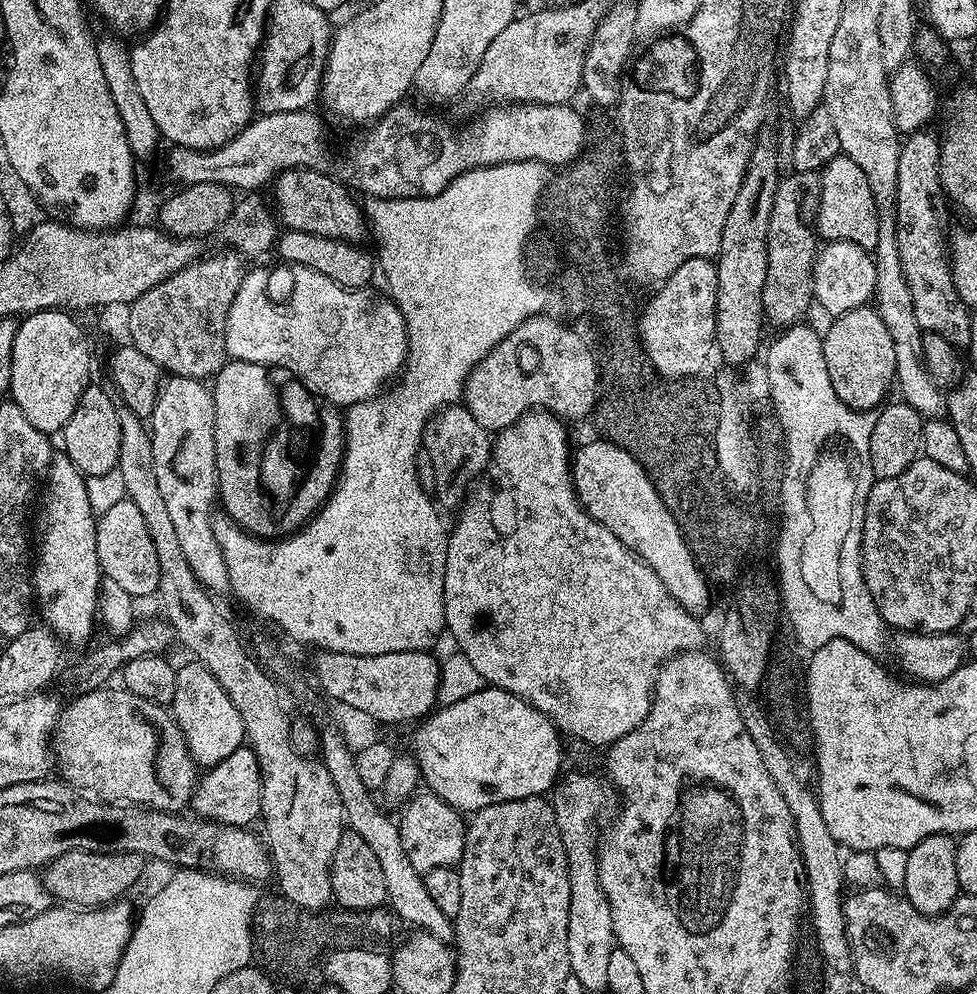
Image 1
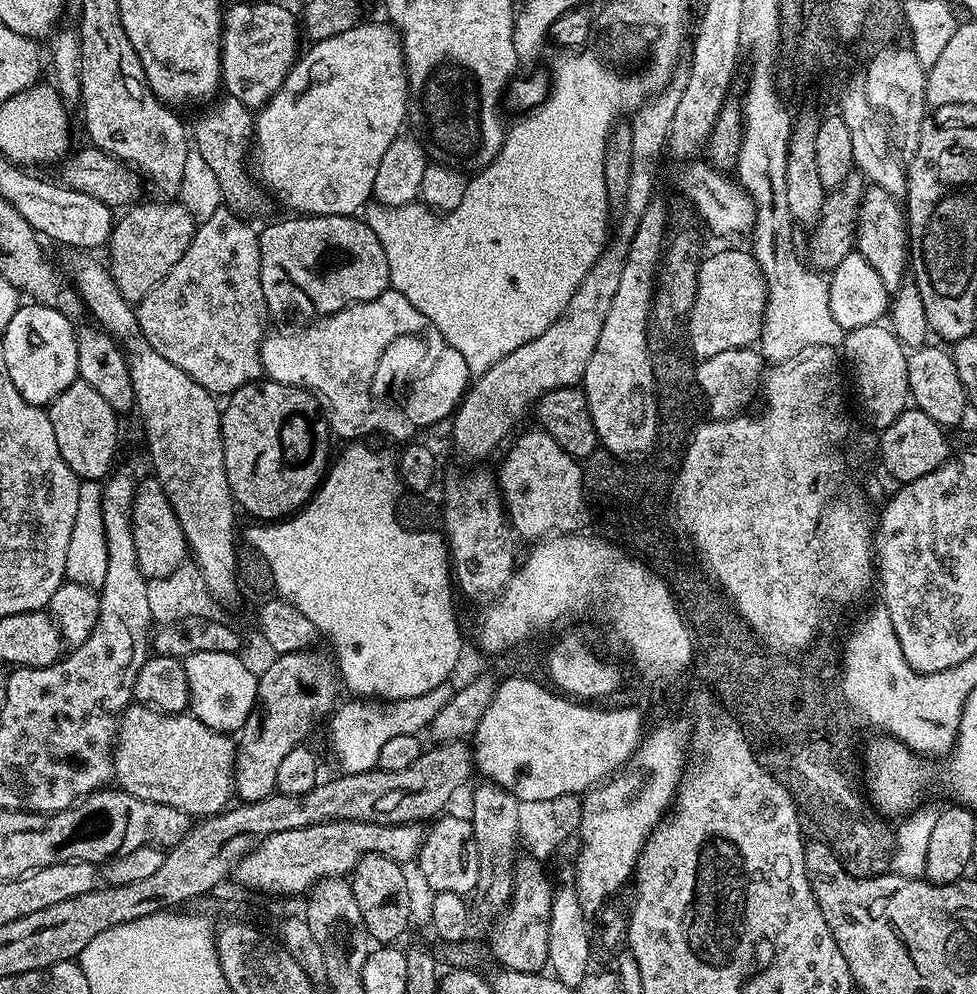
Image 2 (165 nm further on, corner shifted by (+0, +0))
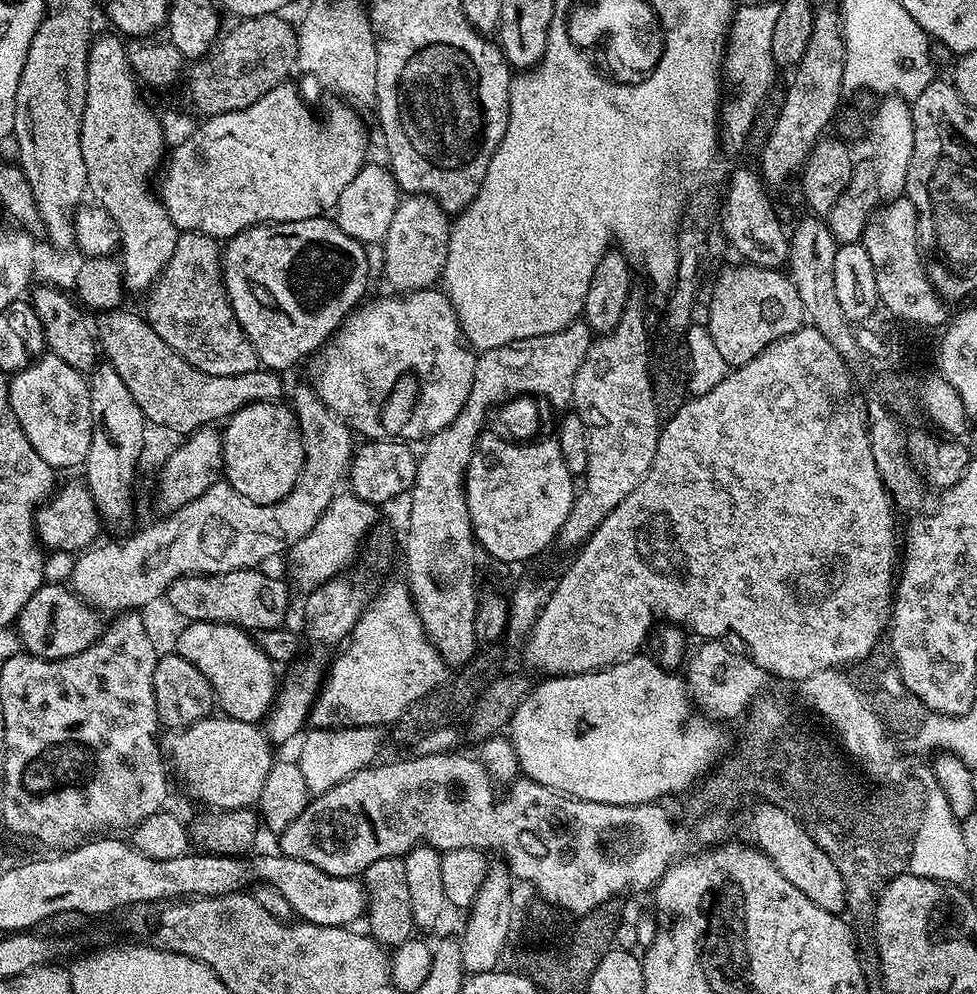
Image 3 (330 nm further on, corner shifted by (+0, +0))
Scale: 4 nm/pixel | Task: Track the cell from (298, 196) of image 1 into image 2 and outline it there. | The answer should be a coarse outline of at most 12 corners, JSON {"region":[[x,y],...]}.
{"region":[[227,94],[191,125],[191,143],[214,170],[223,203],[258,211],[265,193],[244,155],[253,109]]}

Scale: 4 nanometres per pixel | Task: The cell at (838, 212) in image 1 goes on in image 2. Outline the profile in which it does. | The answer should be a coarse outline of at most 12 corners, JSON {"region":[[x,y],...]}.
{"region":[[865,187],[854,248],[888,293],[910,268],[908,221]]}

